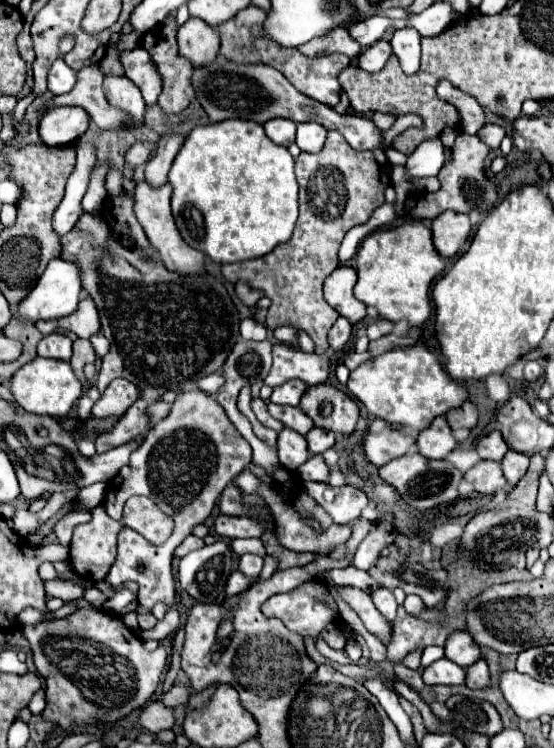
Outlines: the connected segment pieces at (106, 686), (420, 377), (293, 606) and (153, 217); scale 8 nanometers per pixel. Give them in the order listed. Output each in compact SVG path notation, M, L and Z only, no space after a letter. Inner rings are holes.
M81 608L65 618L53 618L33 626L21 626L19 632L29 640L35 666L47 682L47 708L43 716L59 724L61 728L95 722L117 722L123 716L131 714L135 708L141 708L157 690L157 684L167 664L167 652L163 646L159 646L154 652L145 650L141 646L141 638L125 626L121 616L93 608Z
M421 342L413 348L393 348L369 358L351 372L347 388L365 404L369 414L383 418L389 424L409 426L415 432L425 430L437 416L445 416L469 398L465 386L461 398L461 384L443 370L437 354L429 352Z
M305 582L291 592L271 596L263 606L263 614L279 618L285 626L301 636L317 638L321 630L337 620L337 614L329 614L325 604L319 600L329 588L321 582Z
M137 182L135 186L135 218L139 220L139 224L143 226L149 242L155 246L157 254L159 254L159 260L163 260L163 264L169 268L169 270L177 270L181 274L197 274L197 272L203 272L203 258L205 254L201 254L199 250L193 250L191 246L187 246L187 242L181 238L177 226L175 226L175 220L171 216L171 184L163 184L159 188L153 188L149 182Z

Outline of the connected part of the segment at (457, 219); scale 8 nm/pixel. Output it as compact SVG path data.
M447 210L433 220L431 232L433 232L433 244L437 252L443 258L451 258L467 242L469 232L471 232L471 222L467 214Z

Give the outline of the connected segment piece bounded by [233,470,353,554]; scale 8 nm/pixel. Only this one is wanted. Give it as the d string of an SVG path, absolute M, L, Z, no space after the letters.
M243 470L243 472L233 480L233 484L237 484L239 490L243 490L245 494L257 492L257 494L261 494L261 496L267 500L269 508L271 508L271 510L275 512L275 516L277 516L277 518L275 518L275 534L277 534L277 540L279 540L279 544L281 544L283 548L287 548L287 550L293 550L293 552L319 552L319 554L329 554L329 552L335 550L339 544L345 544L345 542L349 540L351 532L353 532L353 526L337 526L337 524L333 524L331 528L327 528L327 530L323 530L323 532L315 532L313 528L309 528L309 526L303 522L301 514L295 512L289 502L281 502L281 500L277 498L277 494L275 494L267 484L263 484L259 478L255 478L249 470Z

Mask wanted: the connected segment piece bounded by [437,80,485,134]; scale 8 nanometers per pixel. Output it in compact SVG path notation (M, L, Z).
M449 80L439 82L437 94L439 94L439 98L451 102L459 110L459 114L463 118L461 130L465 134L477 134L477 130L485 124L485 112L479 106L479 102L471 94L465 94L459 88L455 88Z

